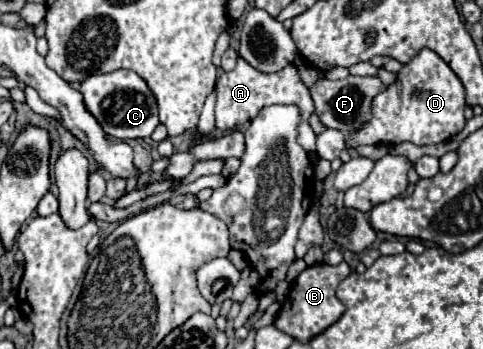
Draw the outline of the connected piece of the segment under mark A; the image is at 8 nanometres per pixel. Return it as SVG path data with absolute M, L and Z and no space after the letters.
M238 58L236 68L230 72L224 72L216 82L216 126L222 132L234 130L234 128L250 122L258 114L260 108L270 106L270 104L298 104L300 106L302 116L304 116L304 126L302 126L302 132L298 134L298 142L306 152L310 152L310 148L314 148L316 134L306 124L306 118L314 112L314 104L312 104L308 88L298 78L296 66L286 66L284 70L280 70L276 74L262 74L262 72L254 70L242 58Z

